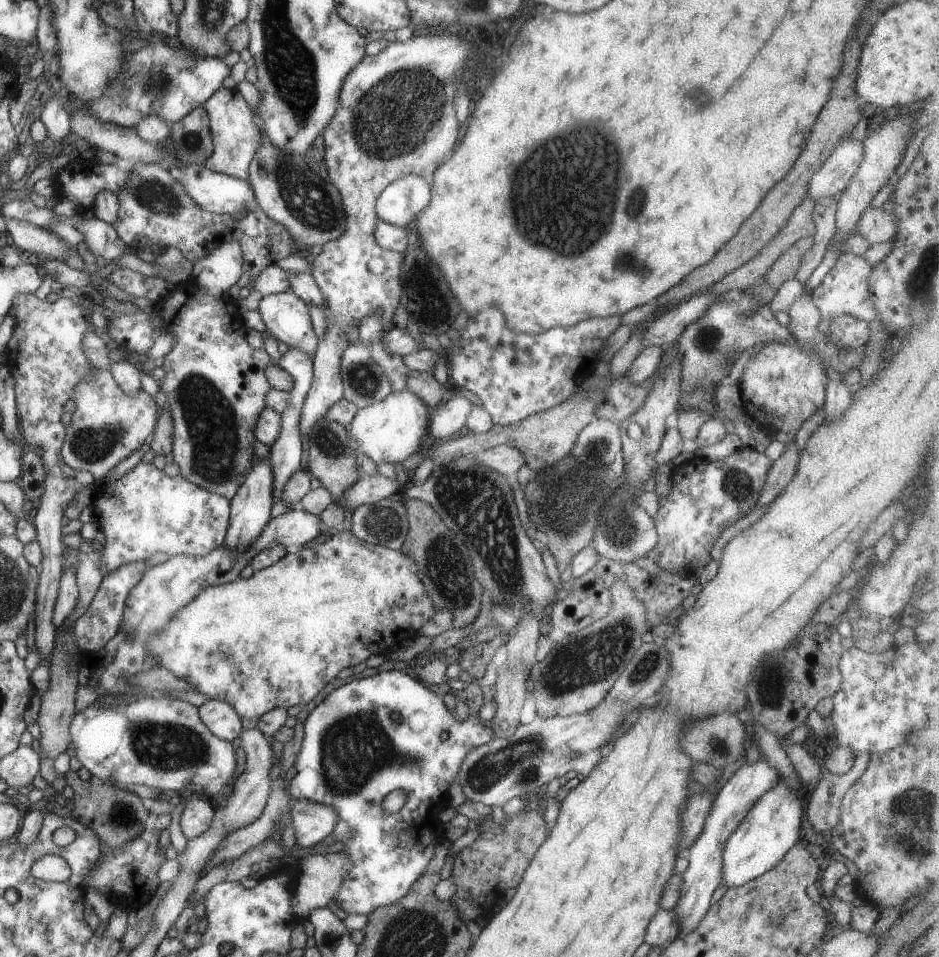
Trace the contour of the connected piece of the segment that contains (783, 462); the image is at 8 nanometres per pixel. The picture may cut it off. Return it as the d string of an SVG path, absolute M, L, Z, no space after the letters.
M793 442L785 444L783 454L772 461L771 466L768 468L764 486L761 494L757 497L753 509L759 509L760 506L769 504L775 495L778 495L785 485L793 478L798 465L798 458L800 453Z

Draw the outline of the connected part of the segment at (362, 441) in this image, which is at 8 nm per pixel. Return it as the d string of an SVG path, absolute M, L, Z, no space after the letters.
M405 388L357 410L347 425L347 432L356 444L353 450L357 454L368 456L374 463L383 461L399 466L408 456L418 452L421 440L428 434L429 420L427 405Z

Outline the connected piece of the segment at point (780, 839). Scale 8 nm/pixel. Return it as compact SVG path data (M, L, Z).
M779 780L753 803L722 848L720 881L727 888L741 886L767 872L799 841L799 823L804 814L801 794L801 789L792 791L785 781Z

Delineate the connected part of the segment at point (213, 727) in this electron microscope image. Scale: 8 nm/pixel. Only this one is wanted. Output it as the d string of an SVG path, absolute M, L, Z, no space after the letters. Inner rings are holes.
M209 699L198 706L198 715L211 734L221 740L231 741L233 738L239 737L243 730L237 713L226 702Z

